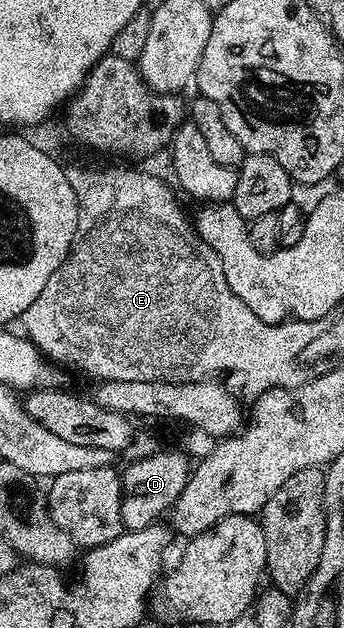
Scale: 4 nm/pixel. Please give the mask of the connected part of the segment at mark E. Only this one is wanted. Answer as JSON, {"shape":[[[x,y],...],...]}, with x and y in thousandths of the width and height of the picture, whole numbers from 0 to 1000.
{"shape":[[[201,266],[189,269],[189,277],[206,291],[206,298],[218,304],[224,322],[230,323],[230,355],[224,357],[218,374],[212,376],[212,390],[201,395],[201,404],[189,408],[189,417],[148,438],[148,444],[137,444],[137,457],[125,457],[125,463],[113,463],[113,473],[102,476],[102,482],[90,482],[90,489],[78,489],[78,495],[64,498],[55,506],[58,516],[73,516],[73,524],[67,524],[70,535],[81,537],[84,541],[131,564],[134,570],[151,572],[166,578],[192,575],[201,581],[227,581],[241,592],[262,594],[265,599],[282,600],[279,604],[291,604],[294,607],[590,607],[631,597],[619,594],[715,594],[715,597],[750,613],[750,621],[759,623],[802,619],[826,615],[831,608],[837,608],[828,605],[852,594],[852,573],[872,565],[875,556],[878,562],[895,557],[898,549],[933,532],[939,522],[933,511],[849,510],[811,518],[779,518],[770,511],[756,511],[753,506],[677,468],[672,457],[660,457],[660,444],[648,438],[648,419],[637,419],[637,406],[625,406],[625,400],[613,400],[613,393],[602,393],[602,387],[573,371],[564,354],[552,350],[552,347],[549,352],[538,347],[538,339],[526,334],[523,323],[503,315],[506,303],[500,299],[491,303],[462,283],[442,282],[433,275],[407,275],[398,269],[209,269]]]}

